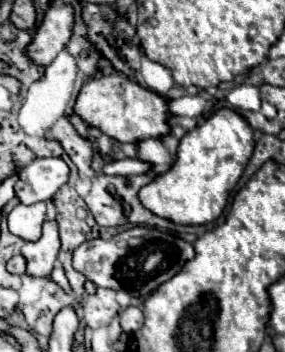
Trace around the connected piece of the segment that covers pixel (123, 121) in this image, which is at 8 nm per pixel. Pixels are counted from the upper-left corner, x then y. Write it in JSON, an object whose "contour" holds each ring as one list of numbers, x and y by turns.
{"contour":[[116,72,110,76,94,76,84,82,74,112,88,124,118,142,138,142,142,138,162,138,168,134,168,102,166,98,132,82,126,74]]}

